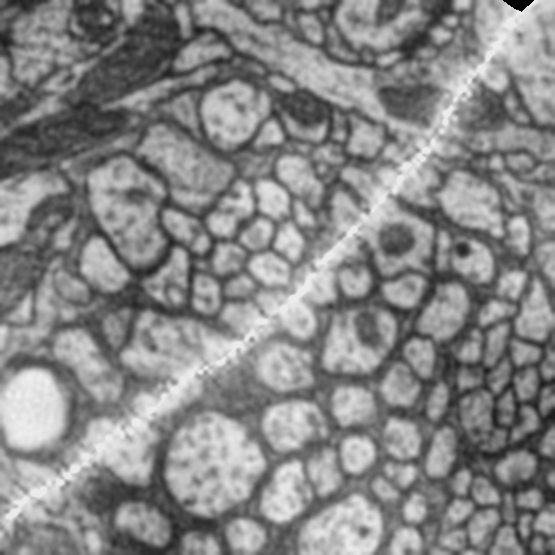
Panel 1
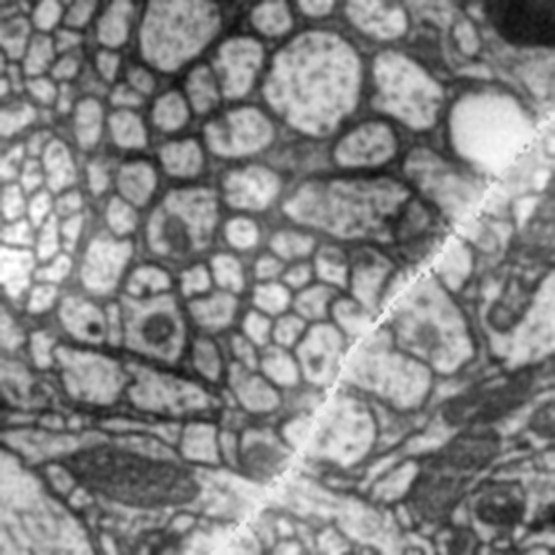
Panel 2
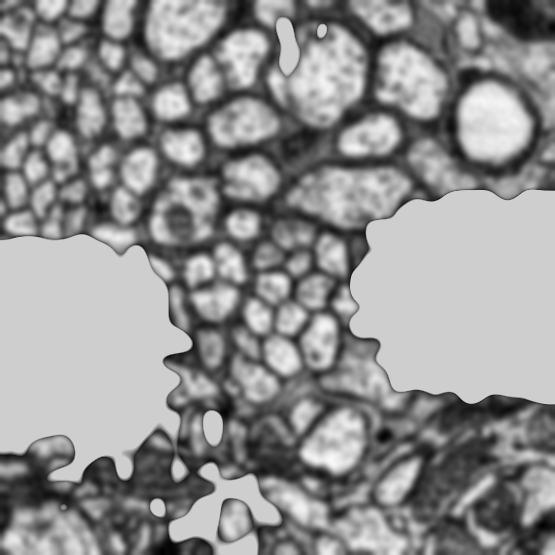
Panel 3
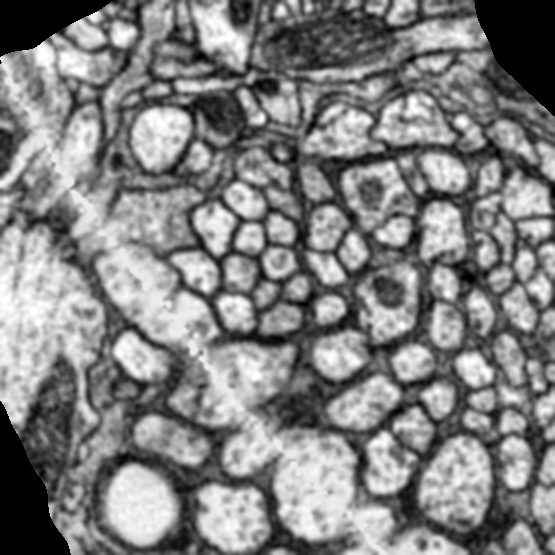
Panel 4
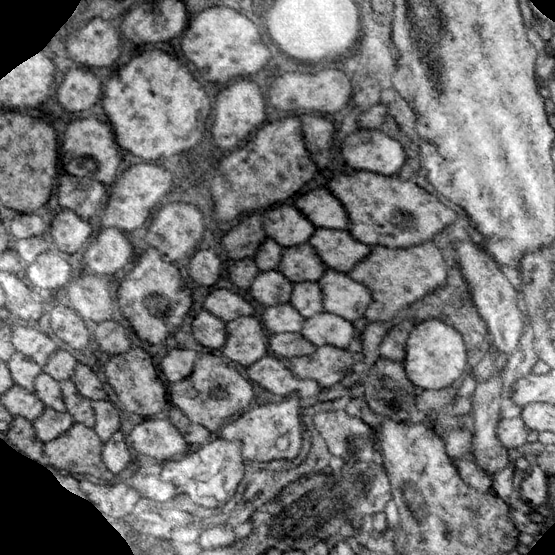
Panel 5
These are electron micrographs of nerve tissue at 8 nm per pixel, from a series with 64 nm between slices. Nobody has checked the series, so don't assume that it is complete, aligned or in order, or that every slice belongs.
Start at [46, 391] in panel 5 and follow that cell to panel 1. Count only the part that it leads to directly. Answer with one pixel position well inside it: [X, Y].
[497, 379]

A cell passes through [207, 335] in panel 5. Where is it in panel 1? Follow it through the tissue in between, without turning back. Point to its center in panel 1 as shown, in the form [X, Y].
[356, 281]

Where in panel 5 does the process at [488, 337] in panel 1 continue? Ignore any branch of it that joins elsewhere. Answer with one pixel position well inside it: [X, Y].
[82, 409]

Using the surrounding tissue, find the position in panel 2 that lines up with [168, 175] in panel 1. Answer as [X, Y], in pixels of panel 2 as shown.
[400, 364]

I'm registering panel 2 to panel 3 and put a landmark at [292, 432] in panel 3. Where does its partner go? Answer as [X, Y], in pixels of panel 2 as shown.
[289, 442]

